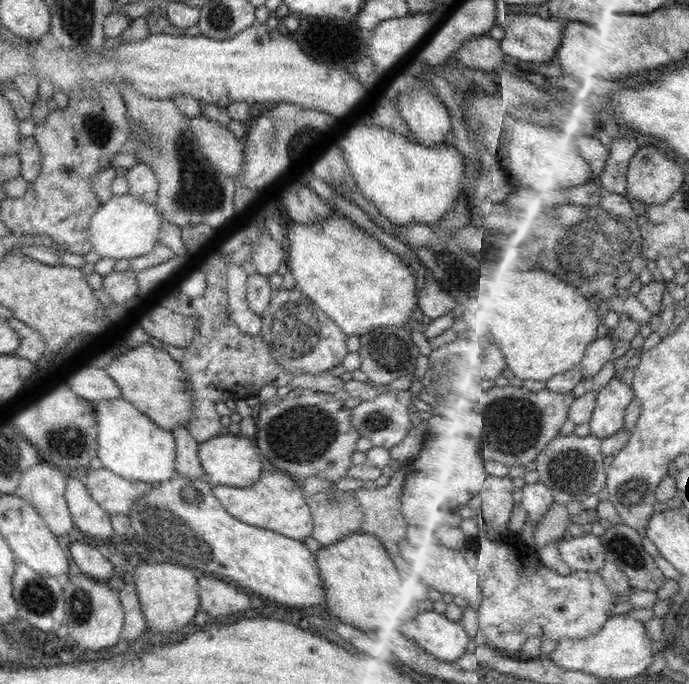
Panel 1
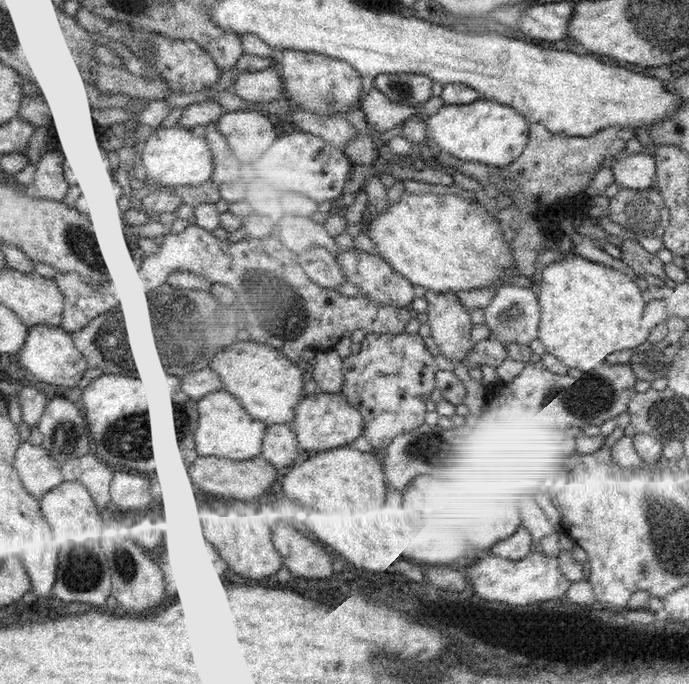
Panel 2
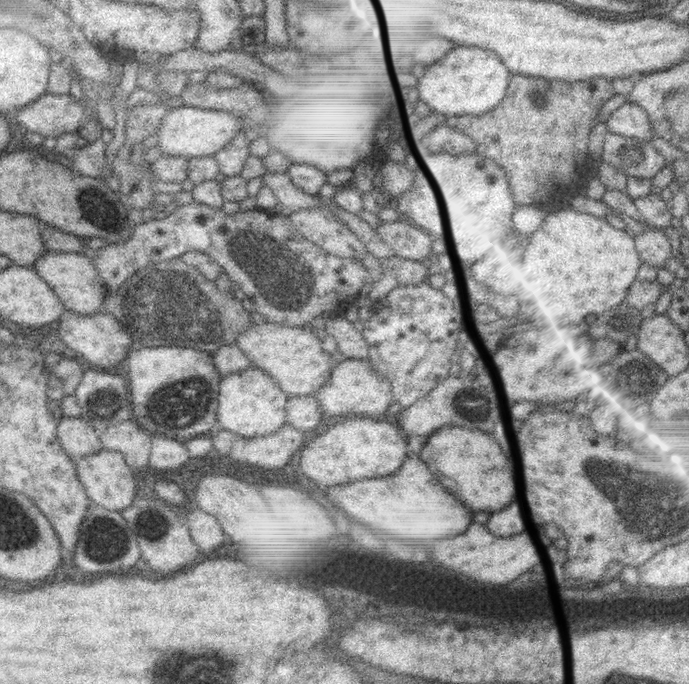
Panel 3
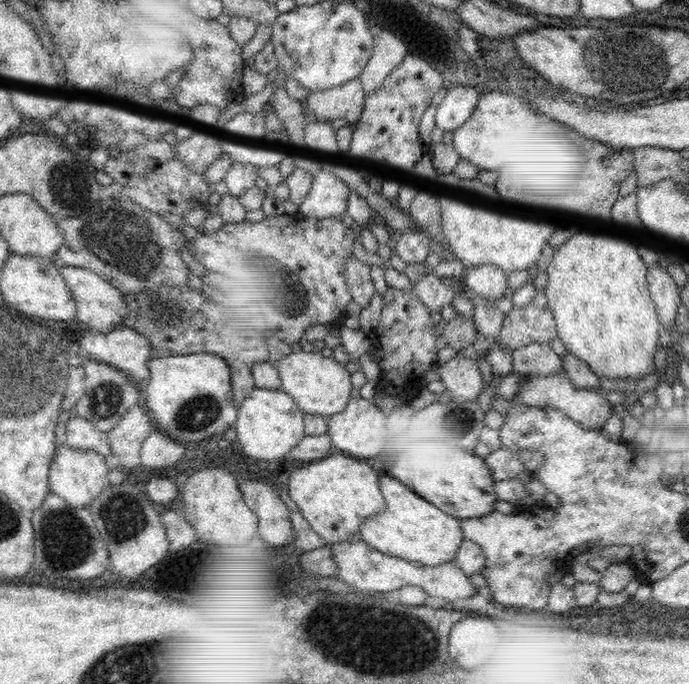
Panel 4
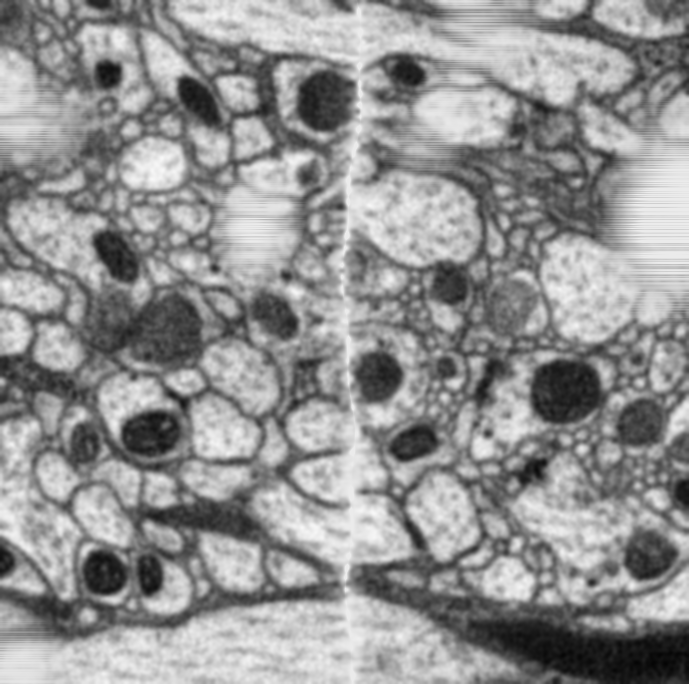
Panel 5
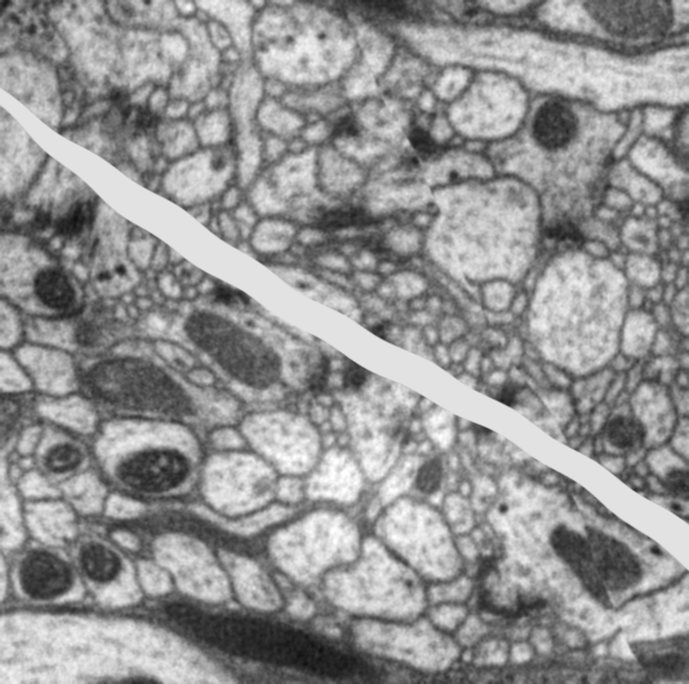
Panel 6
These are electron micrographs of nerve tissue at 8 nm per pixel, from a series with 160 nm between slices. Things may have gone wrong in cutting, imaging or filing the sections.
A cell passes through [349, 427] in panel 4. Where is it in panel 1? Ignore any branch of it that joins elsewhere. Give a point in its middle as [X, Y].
[231, 461]

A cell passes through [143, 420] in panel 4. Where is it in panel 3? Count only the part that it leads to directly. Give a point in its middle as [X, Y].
[127, 438]

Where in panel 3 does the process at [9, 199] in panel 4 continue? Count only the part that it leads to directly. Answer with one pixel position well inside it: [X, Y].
[17, 236]

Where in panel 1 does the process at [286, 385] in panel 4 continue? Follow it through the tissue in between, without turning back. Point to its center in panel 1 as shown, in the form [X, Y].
[151, 381]

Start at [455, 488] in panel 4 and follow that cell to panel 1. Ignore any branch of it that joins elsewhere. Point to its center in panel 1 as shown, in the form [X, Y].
[360, 585]

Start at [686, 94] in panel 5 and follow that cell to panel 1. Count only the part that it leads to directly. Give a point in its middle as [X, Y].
[654, 175]

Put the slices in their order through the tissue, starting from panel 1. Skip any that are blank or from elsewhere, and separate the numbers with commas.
1, 5, 2, 3, 6, 4

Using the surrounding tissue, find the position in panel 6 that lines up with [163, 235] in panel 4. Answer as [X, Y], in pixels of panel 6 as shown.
[128, 318]

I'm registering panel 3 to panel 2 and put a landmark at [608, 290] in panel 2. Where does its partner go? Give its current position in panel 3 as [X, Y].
[595, 233]

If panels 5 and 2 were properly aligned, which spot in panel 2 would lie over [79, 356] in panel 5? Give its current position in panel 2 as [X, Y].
[59, 356]

